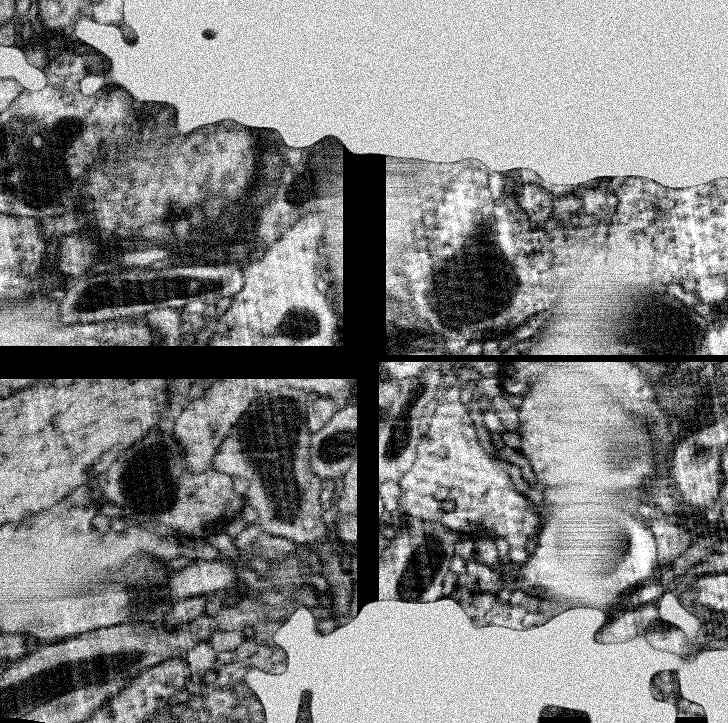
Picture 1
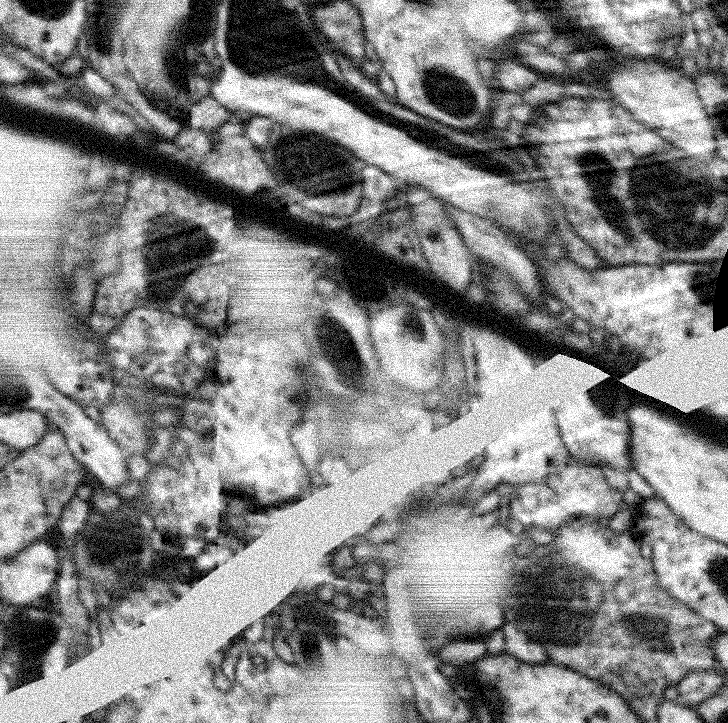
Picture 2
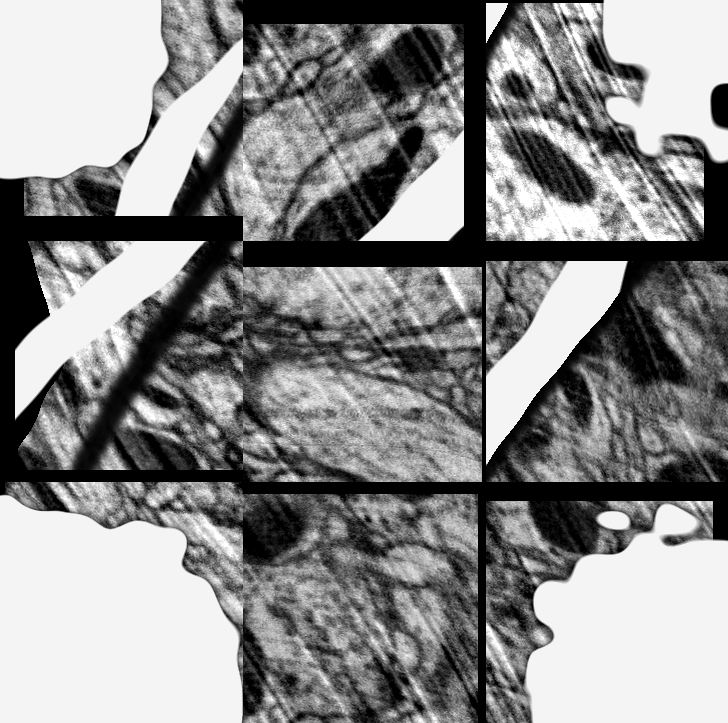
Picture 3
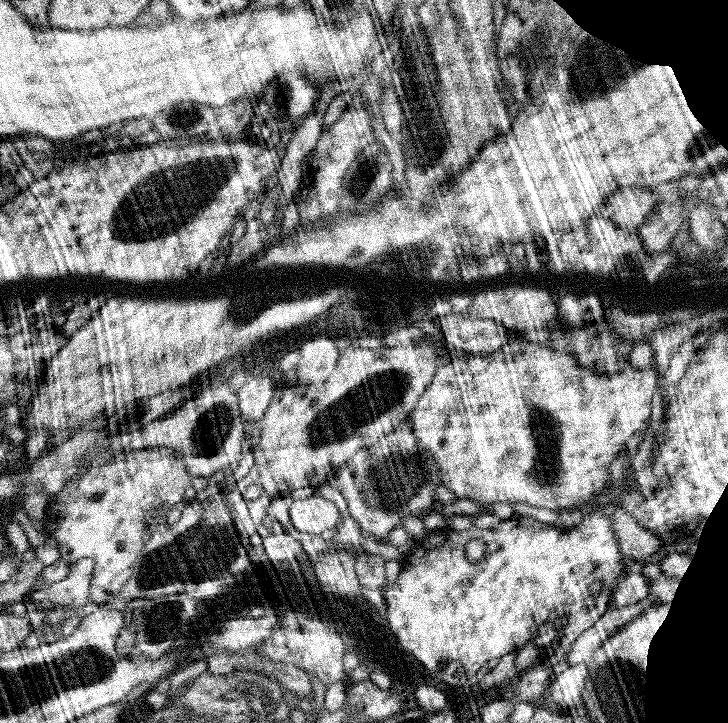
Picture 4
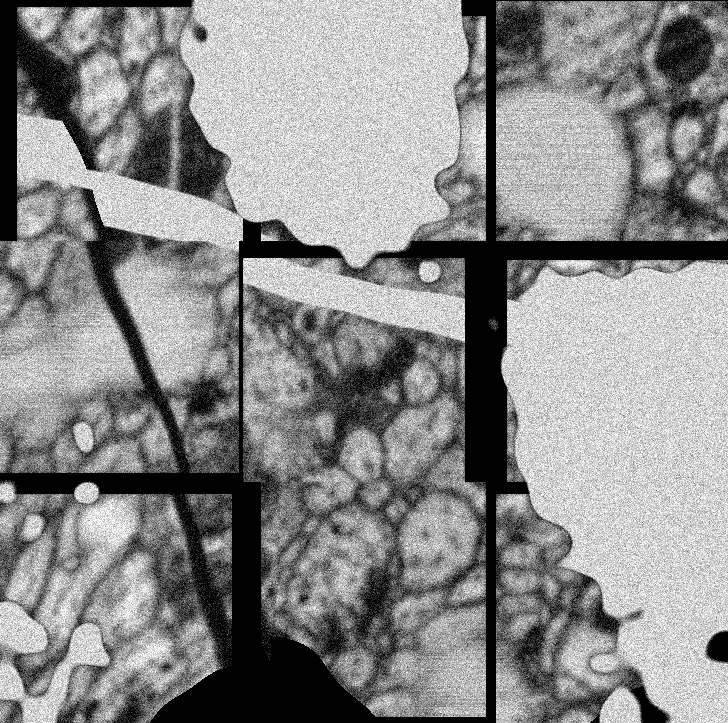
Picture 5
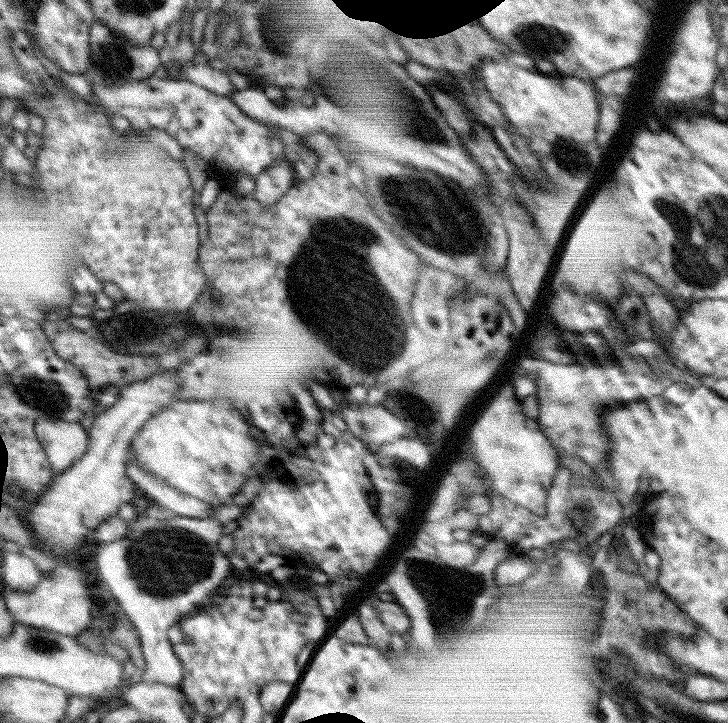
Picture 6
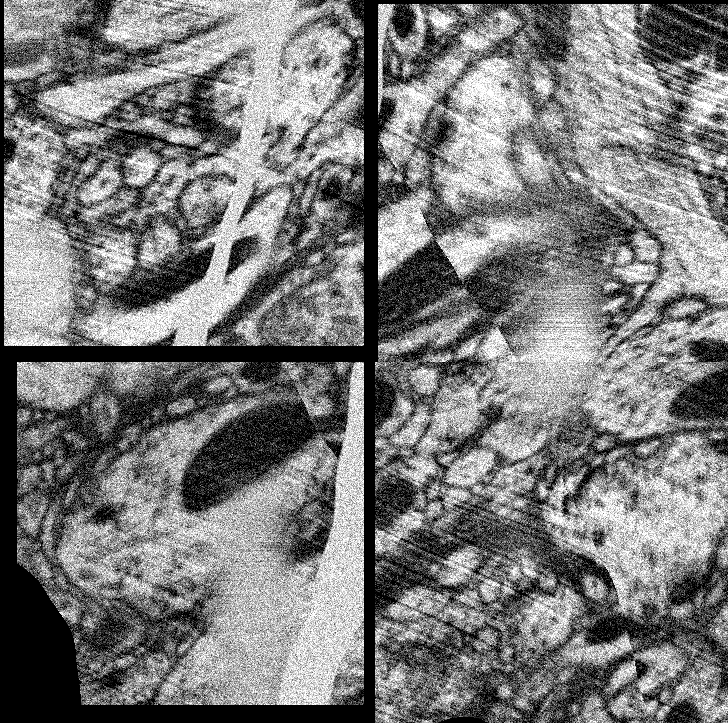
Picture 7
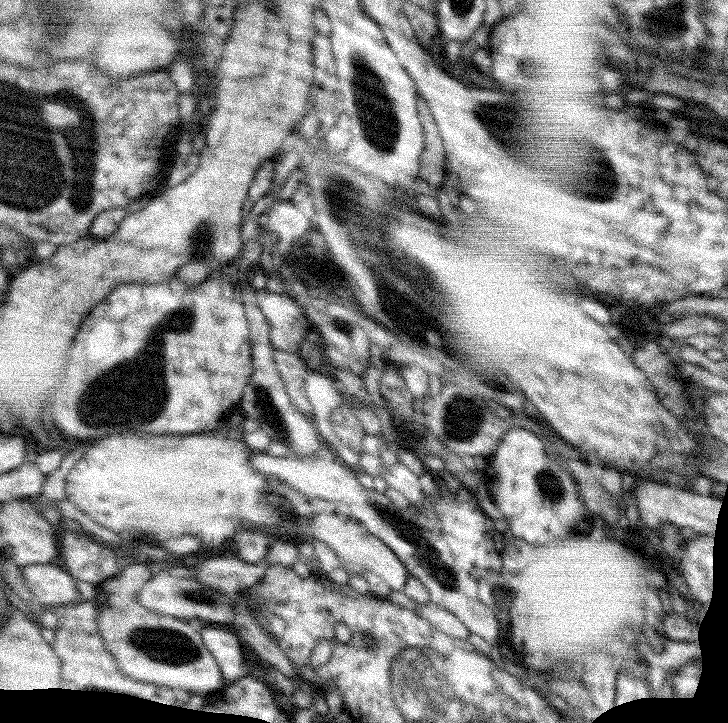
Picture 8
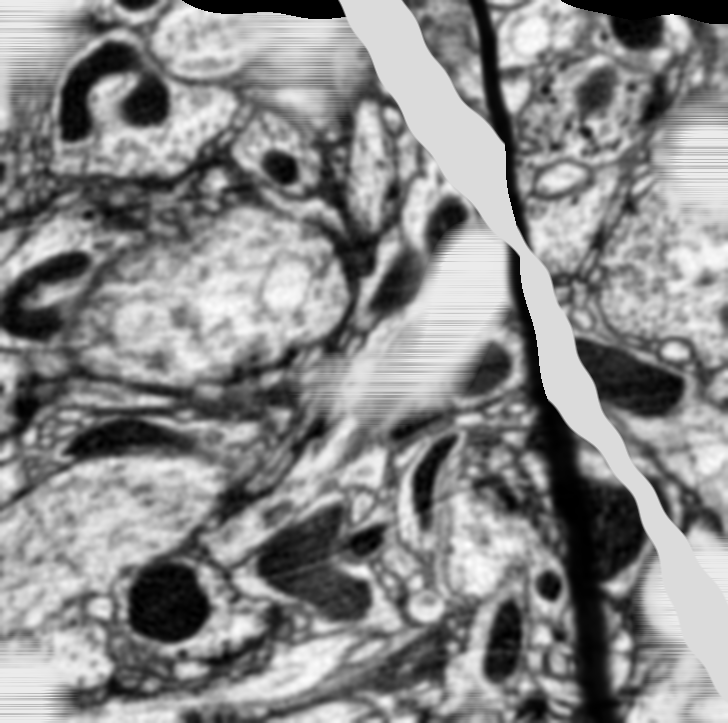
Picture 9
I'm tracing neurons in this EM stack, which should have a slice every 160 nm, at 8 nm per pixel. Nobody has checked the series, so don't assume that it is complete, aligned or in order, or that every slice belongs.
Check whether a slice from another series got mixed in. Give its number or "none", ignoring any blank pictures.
5

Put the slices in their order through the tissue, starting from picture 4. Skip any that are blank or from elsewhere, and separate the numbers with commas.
4, 7, 8, 3, 9, 1, 6, 2

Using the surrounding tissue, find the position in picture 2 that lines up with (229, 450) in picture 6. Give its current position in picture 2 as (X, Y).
(162, 414)

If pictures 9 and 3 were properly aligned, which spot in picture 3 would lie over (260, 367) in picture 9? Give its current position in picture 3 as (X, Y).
(300, 316)

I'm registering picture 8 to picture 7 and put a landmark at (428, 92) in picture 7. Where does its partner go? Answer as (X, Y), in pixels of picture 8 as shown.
(426, 82)

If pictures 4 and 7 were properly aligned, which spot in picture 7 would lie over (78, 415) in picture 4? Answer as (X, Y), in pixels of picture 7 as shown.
(206, 6)

